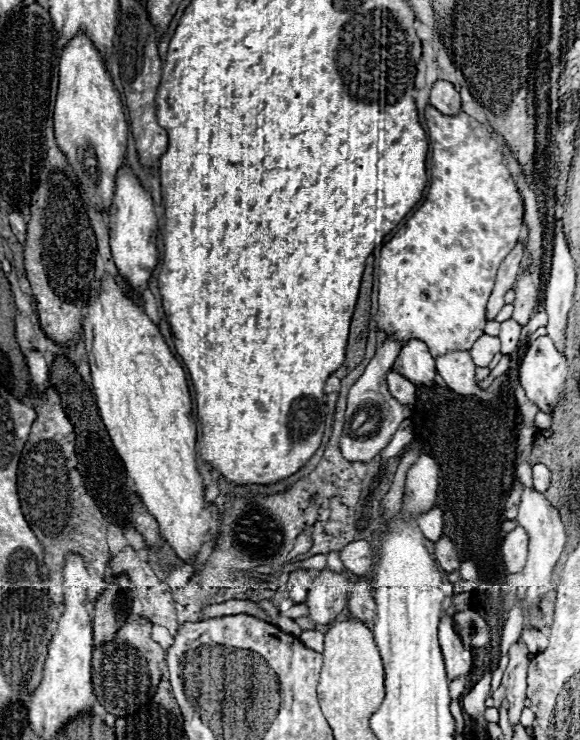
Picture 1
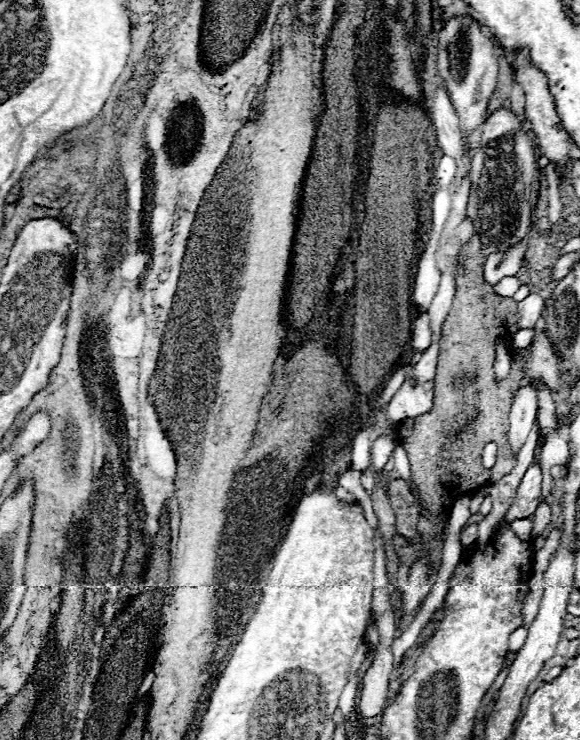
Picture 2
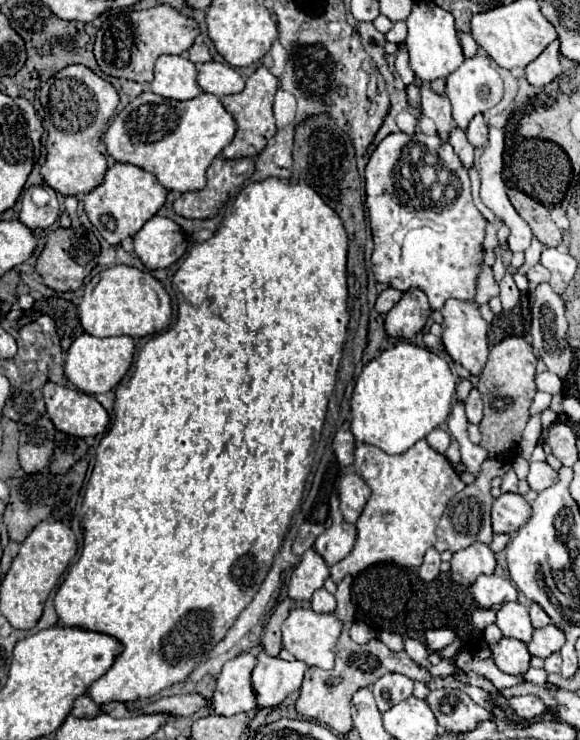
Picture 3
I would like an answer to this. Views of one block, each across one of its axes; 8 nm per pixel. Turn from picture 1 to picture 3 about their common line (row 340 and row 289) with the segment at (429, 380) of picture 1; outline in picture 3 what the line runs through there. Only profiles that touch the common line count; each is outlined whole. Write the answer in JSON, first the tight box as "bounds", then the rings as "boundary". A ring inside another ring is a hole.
{"bounds":[384,288,432,340],"boundary":[[[414,288],[404,292],[402,300],[386,314],[384,326],[390,336],[410,340],[426,326],[426,320],[430,318],[430,314],[432,310],[430,310],[426,294]]]}

